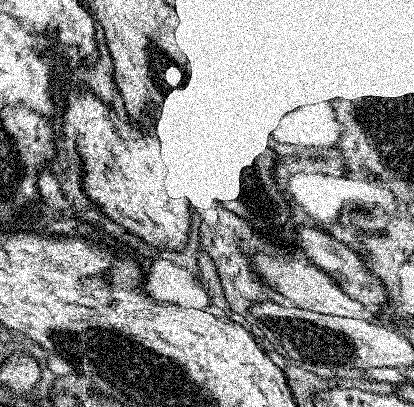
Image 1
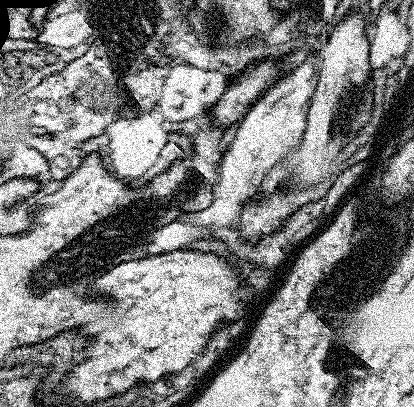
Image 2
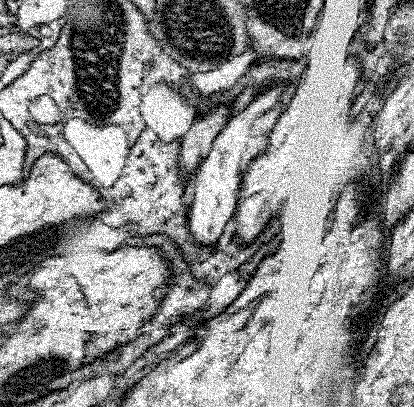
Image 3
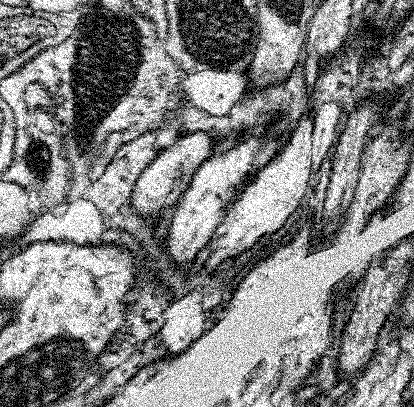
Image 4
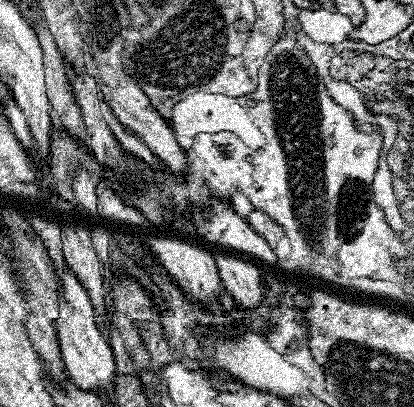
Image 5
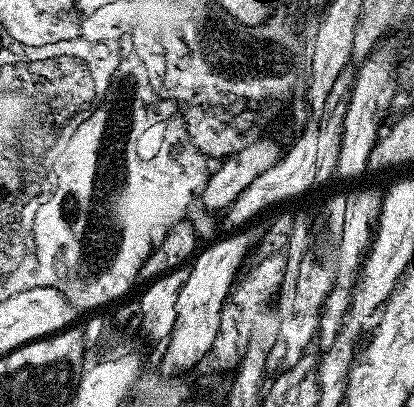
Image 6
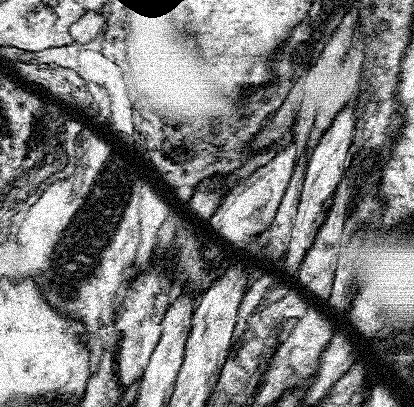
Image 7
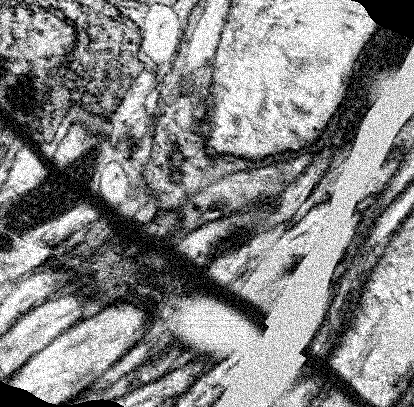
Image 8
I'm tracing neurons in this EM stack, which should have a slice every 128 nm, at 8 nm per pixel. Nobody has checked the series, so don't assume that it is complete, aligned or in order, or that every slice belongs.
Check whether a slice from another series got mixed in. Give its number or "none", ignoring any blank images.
none

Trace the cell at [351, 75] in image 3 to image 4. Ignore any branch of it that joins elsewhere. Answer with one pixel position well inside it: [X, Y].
[269, 202]

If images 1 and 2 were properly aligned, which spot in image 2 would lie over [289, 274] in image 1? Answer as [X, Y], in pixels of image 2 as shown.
[283, 109]

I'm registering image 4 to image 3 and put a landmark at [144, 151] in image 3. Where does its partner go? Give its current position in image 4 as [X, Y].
[140, 132]

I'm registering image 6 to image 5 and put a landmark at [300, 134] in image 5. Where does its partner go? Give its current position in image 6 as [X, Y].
[114, 129]

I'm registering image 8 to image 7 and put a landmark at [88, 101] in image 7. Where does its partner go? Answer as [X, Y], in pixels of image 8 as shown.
[131, 55]

